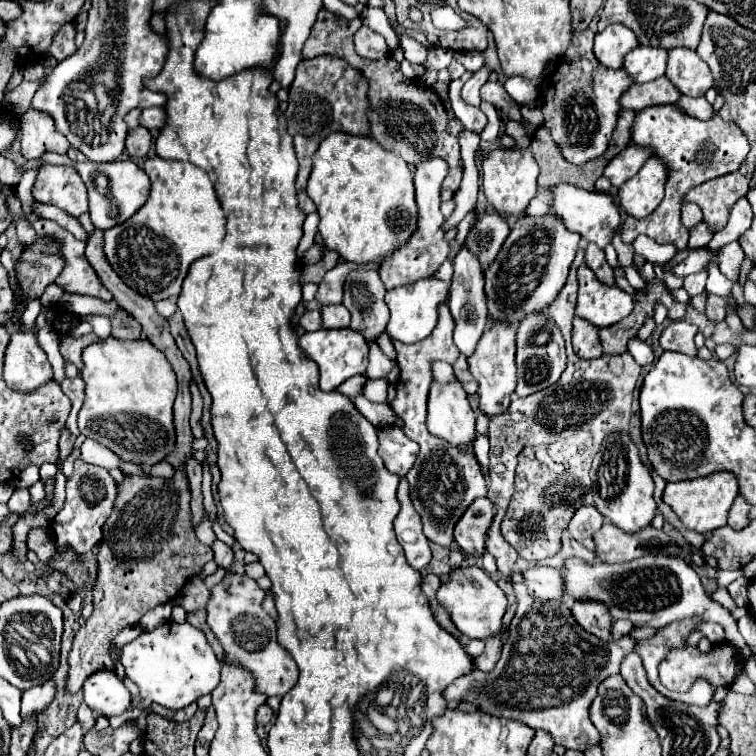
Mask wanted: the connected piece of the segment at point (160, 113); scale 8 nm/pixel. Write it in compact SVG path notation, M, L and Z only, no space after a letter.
M145 108L139 122L147 130L161 130L165 126L165 120L167 120L167 114L163 108Z

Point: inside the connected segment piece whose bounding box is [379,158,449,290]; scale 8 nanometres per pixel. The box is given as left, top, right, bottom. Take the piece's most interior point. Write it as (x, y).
(427, 248)

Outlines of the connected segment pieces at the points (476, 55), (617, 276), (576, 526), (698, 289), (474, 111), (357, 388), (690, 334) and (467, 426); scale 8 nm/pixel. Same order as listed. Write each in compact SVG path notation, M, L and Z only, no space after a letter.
M453 51L453 58L471 72L479 70L485 64L484 55L479 51L468 51L465 53Z
M614 268L614 279L617 286L619 286L622 290L625 290L630 296L634 299L635 297L635 289L631 287L628 280L626 279L622 268Z
M583 506L575 512L575 516L569 522L569 532L571 536L583 544L589 550L595 550L595 532L601 530L605 518L601 516L601 512L595 506Z
M701 270L697 274L689 274L685 278L683 288L689 292L689 296L695 296L695 294L705 292L705 282L707 282L707 270Z
M465 72L461 78L453 80L451 88L449 88L449 98L451 98L451 106L453 106L455 116L465 124L465 128L481 134L483 128L485 128L485 124L487 124L487 116L481 112L481 108L473 108L473 106L469 106L469 104L465 104L461 100L461 86L469 78L471 78L471 72Z
M353 376L353 378L349 378L349 380L345 380L337 390L341 392L341 394L345 394L345 396L349 396L349 398L355 398L359 392L361 392L361 388L363 388L363 384L365 384L365 376Z
M677 320L677 322L671 322L663 330L659 343L665 350L681 350L683 354L695 356L697 354L697 348L693 344L693 338L695 338L697 332L699 332L697 326Z
M433 380L429 390L427 428L449 444L471 444L475 438L475 412L459 380L443 386Z

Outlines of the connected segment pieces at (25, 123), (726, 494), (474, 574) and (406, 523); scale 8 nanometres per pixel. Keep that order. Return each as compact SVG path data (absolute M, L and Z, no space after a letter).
M29 108L21 116L21 154L27 160L41 158L47 150L65 154L69 150L67 138L55 128L53 118L47 112Z
M725 470L725 472L713 472L703 478L687 480L687 482L669 482L665 488L663 500L677 512L677 516L683 520L687 528L701 534L709 534L727 524L729 510L737 496L739 496L737 478Z
M477 566L453 568L449 572L449 580L437 590L437 602L443 610L449 612L451 622L463 636L481 638L481 640L499 632L501 618L507 608L507 598L501 592L501 588L495 584L495 580L489 574L485 574Z
M405 478L399 484L399 502L401 502L401 512L395 518L397 540L405 550L407 562L411 566L415 566L417 570L425 570L427 564L431 562L431 550L429 550L427 538L423 534L423 526L421 526L419 514L411 506L409 484L407 484Z

